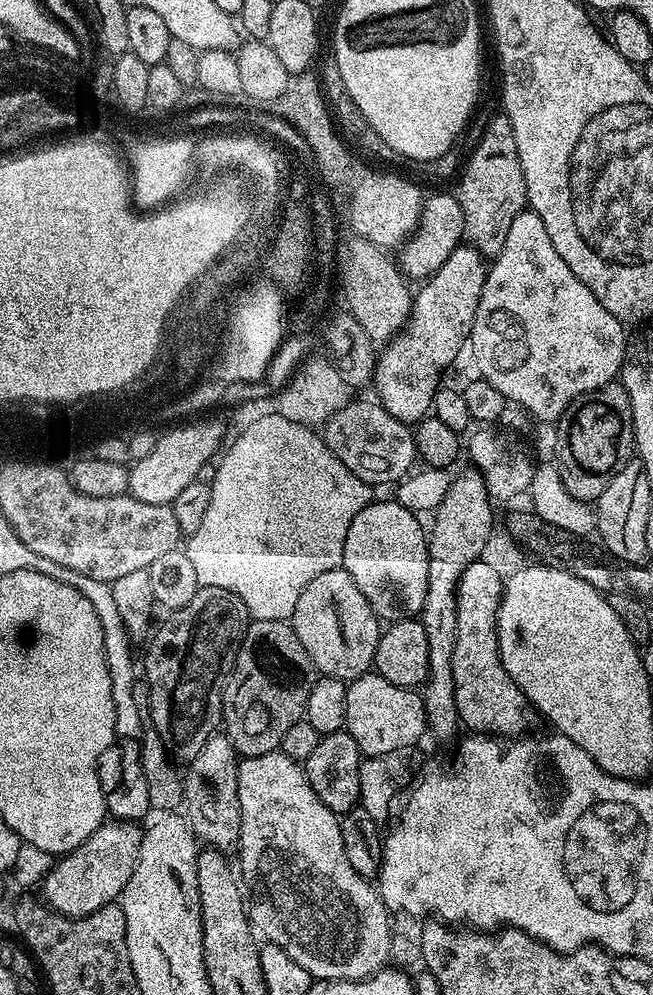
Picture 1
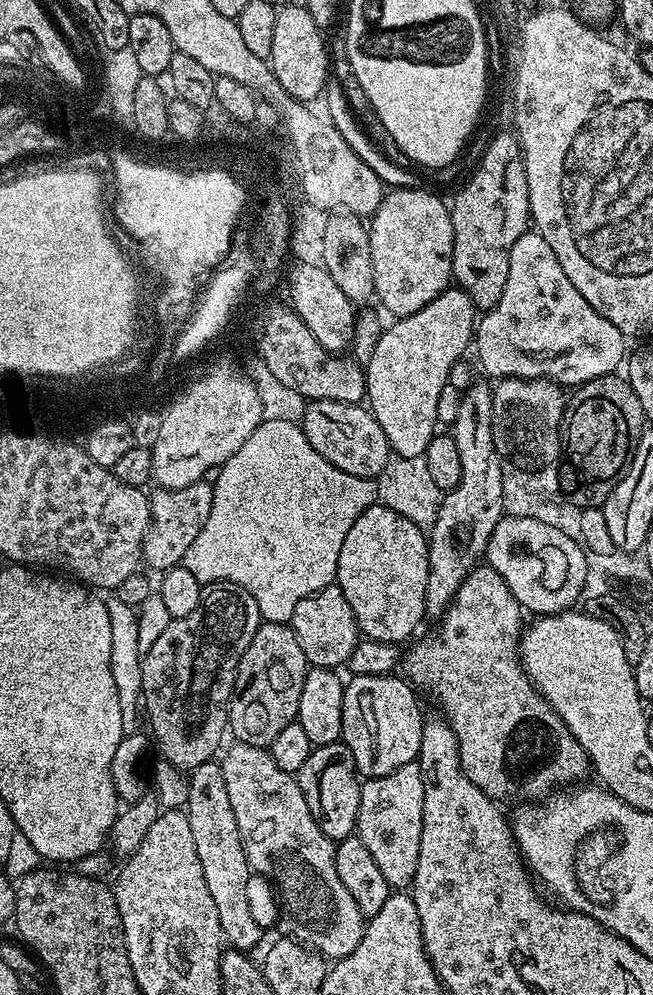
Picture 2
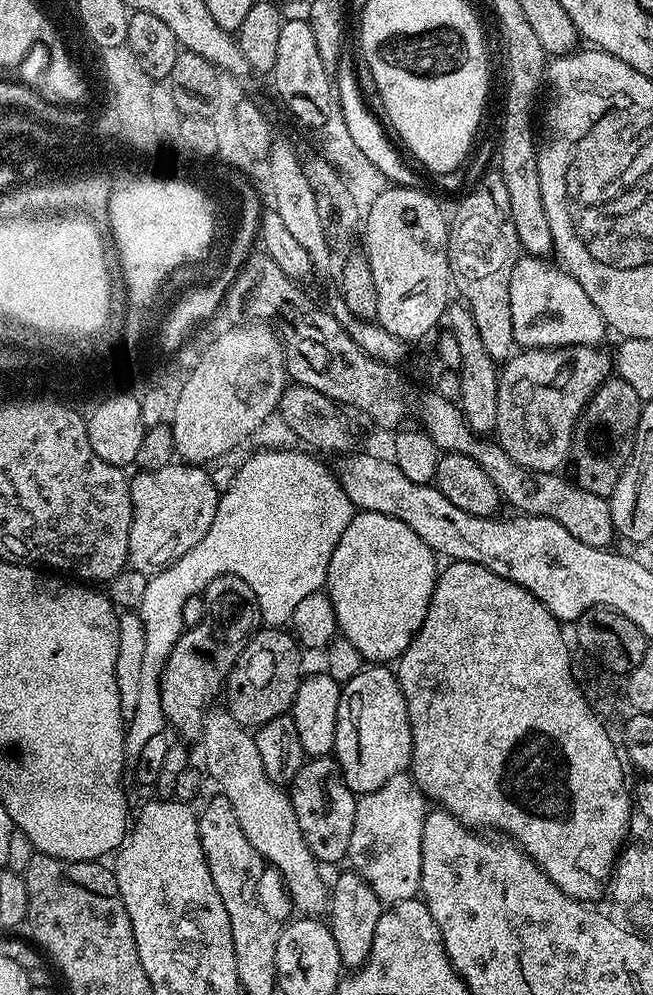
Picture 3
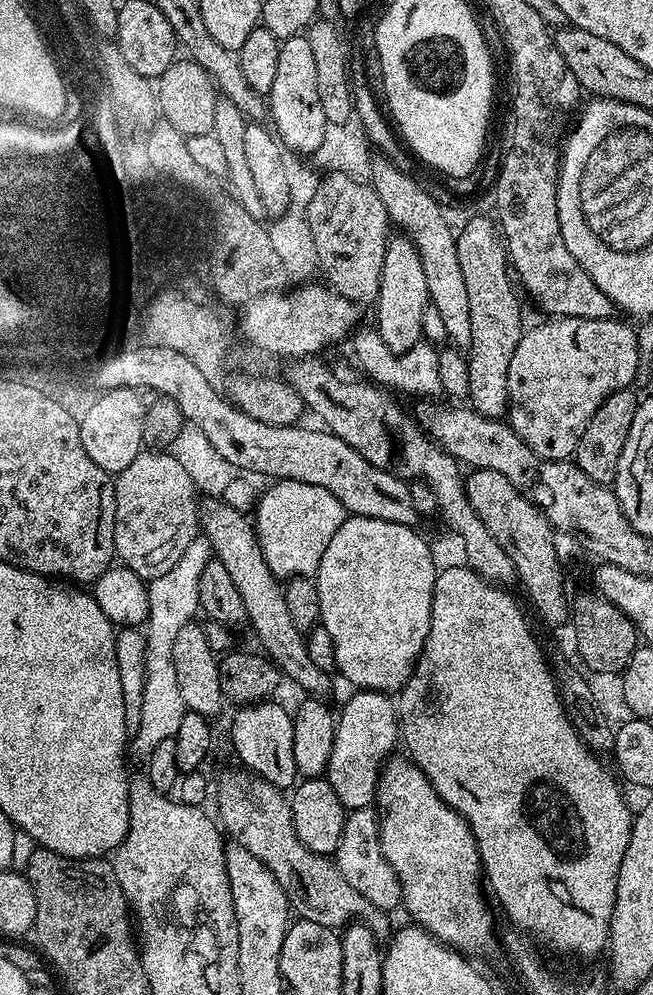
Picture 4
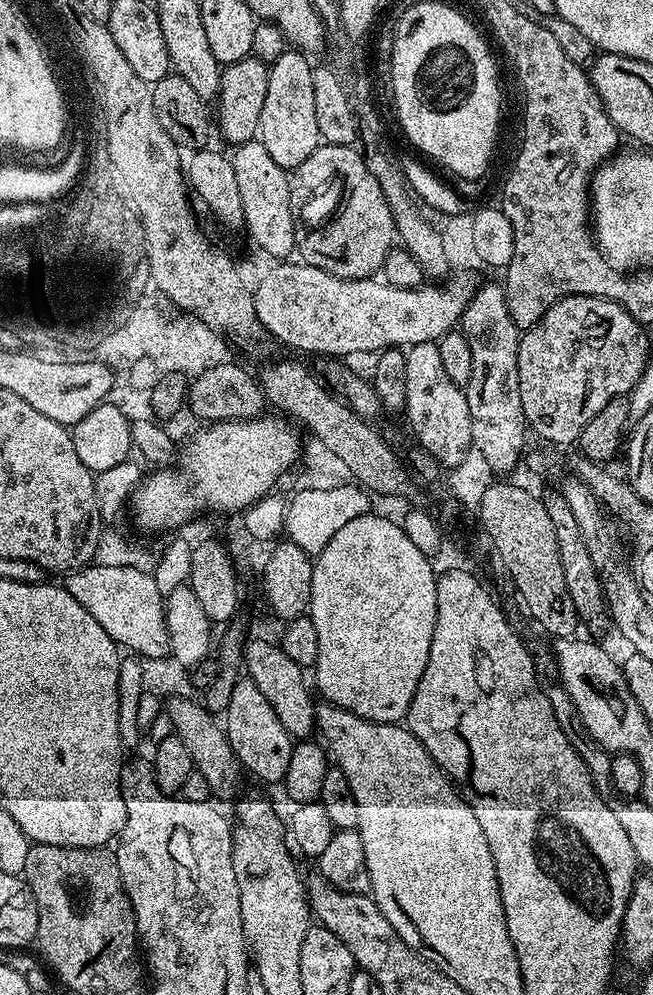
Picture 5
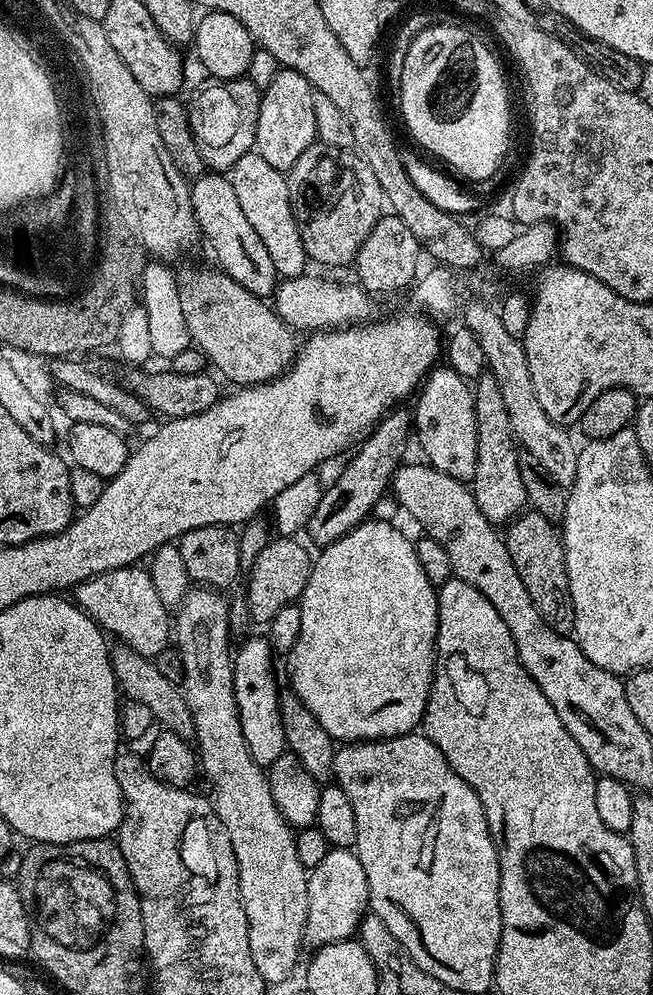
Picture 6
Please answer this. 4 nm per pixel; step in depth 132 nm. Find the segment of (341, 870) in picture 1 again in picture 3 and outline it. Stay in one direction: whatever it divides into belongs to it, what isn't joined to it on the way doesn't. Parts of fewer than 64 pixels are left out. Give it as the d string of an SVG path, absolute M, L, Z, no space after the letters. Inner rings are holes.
M216 706L204 715L203 744L203 767L211 783L213 780L220 787L217 788L219 795L225 796L230 806L234 806L238 826L242 826L242 834L250 838L250 846L254 846L271 867L273 864L280 871L288 887L288 896L300 911L297 913L308 918L323 917L330 908L329 881L324 881L320 873L322 865L308 849L302 826L298 826L298 818L294 814L291 795L266 774L255 735L243 728L223 707Z

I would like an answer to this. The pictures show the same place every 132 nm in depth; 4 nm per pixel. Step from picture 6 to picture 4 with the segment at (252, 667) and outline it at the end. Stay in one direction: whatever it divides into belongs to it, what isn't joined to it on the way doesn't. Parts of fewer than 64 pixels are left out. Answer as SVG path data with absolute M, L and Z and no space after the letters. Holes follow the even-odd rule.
M257 702L237 707L232 720L232 748L243 767L253 776L261 776L266 782L281 790L288 790L297 783L294 766L293 713L280 704Z

